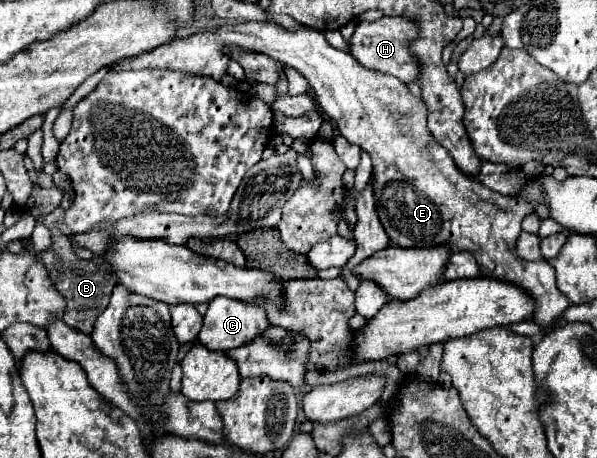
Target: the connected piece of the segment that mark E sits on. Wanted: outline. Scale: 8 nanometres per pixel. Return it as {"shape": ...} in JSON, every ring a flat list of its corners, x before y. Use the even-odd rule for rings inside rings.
{"shape":[[254,20,236,26,228,24,184,40,176,38,136,58,126,58,118,62,112,72,170,68,220,80,230,62,222,48,232,44,262,52,276,62,298,70,308,80,316,104,330,120,336,122,340,134,370,154,374,164,372,174,378,216,388,238,392,238,396,246,434,248,446,244,452,252,480,246,480,260,476,262,486,278,510,282,530,294,534,300,532,322,538,322,538,326,548,332,558,320,562,320,562,310,570,308,570,302,556,288,552,266,548,262,520,260,514,250,514,242,522,232,520,224,534,212,534,206,488,190,478,180,462,174,454,166,450,154,446,154,426,128,426,108,422,106,422,100,416,98,398,78,362,68,348,52,332,48,320,30,300,28,290,32,278,24],[498,234,508,234,508,244,490,244]]}

